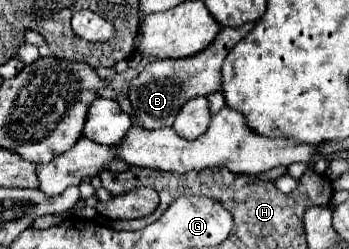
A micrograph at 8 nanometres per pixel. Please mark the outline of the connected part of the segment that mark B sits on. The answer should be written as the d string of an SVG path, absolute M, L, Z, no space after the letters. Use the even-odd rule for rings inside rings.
M248 23L244 27L222 27L218 37L200 53L180 59L158 59L154 63L148 63L142 73L130 83L130 103L134 113L138 115L140 123L150 129L162 129L172 127L176 113L182 109L182 105L194 97L208 97L216 91L220 91L220 69L222 61L226 59L228 51L250 31L254 29L254 23Z

